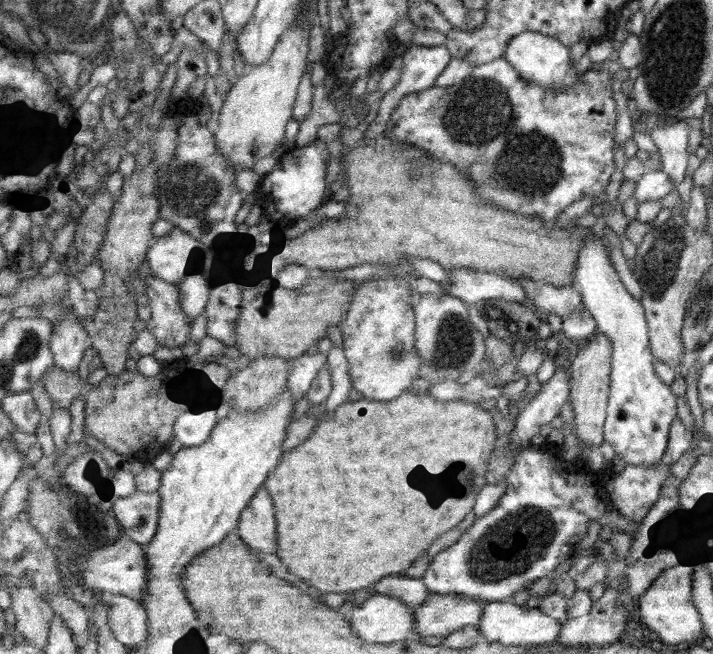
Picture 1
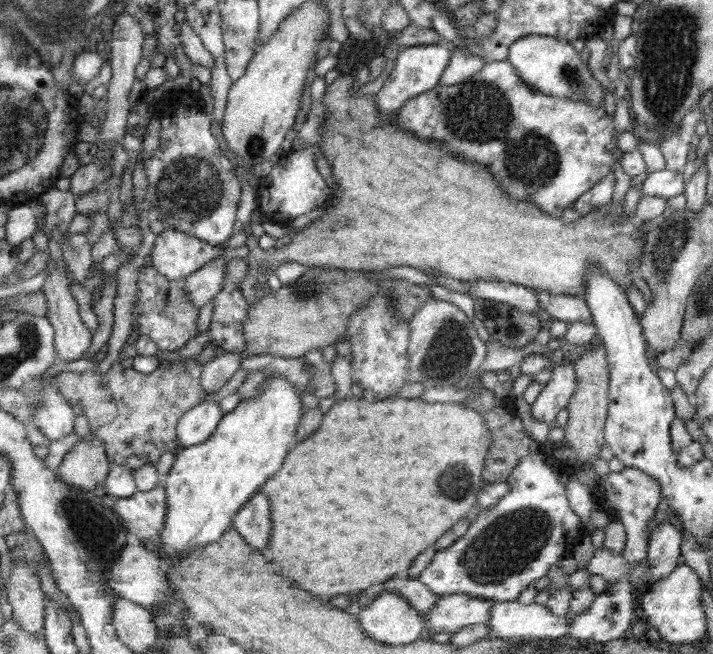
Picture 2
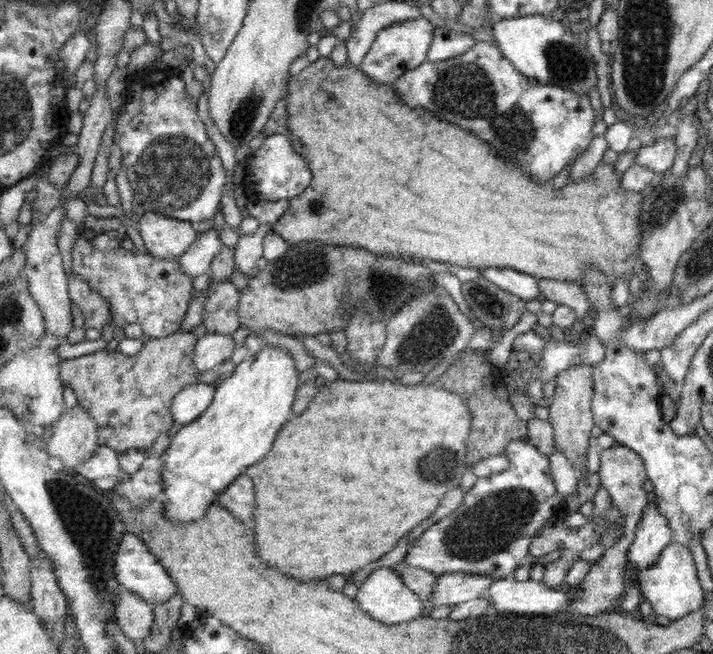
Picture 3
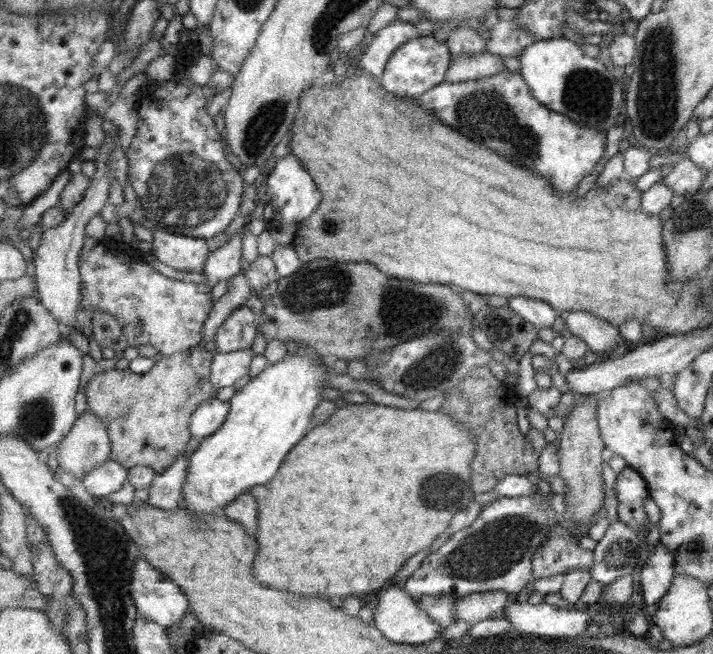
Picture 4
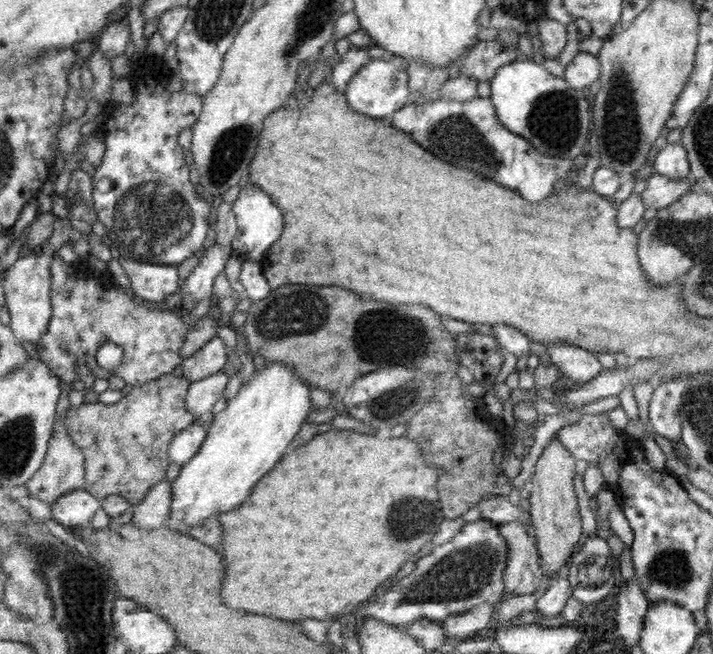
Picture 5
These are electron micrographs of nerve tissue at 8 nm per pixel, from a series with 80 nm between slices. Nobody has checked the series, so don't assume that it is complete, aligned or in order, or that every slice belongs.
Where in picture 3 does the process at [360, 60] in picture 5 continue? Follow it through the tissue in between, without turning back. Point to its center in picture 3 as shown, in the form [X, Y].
[392, 12]

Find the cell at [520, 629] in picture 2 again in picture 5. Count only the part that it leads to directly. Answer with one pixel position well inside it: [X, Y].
[536, 641]

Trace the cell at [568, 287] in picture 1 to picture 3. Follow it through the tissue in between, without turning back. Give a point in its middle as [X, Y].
[563, 293]

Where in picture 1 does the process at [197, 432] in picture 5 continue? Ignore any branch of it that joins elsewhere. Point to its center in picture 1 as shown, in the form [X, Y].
[193, 429]

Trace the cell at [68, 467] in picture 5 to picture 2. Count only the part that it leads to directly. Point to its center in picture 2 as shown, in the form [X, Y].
[87, 467]

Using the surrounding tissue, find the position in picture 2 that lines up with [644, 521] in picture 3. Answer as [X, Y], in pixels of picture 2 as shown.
[654, 546]

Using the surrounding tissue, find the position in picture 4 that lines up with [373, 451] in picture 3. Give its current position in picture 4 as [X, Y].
[384, 472]

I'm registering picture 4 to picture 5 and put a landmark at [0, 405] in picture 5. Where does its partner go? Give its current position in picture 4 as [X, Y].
[27, 373]

